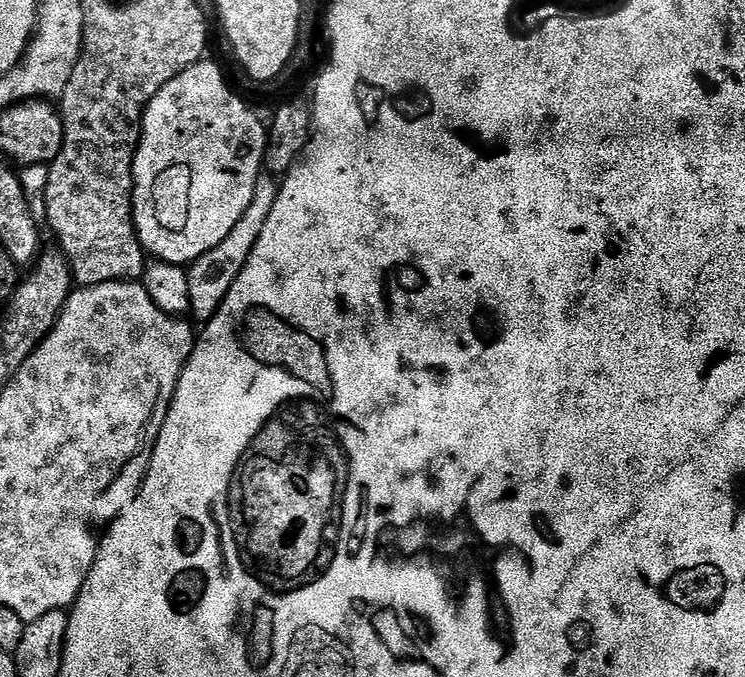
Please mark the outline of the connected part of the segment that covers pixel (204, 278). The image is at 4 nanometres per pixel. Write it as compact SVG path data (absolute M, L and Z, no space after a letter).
M261 175L260 181L256 184L254 198L250 206L246 206L246 214L238 218L238 226L234 226L234 230L230 230L230 234L226 234L226 238L222 238L222 242L214 246L214 250L202 254L202 258L187 265L190 306L192 307L190 316L193 321L207 322L222 306L230 286L234 286L238 274L242 274L242 266L246 266L254 250L254 242L258 242L258 234L262 234L262 226L266 226L266 218L270 218L270 210L276 201L277 191L277 181L271 175Z

